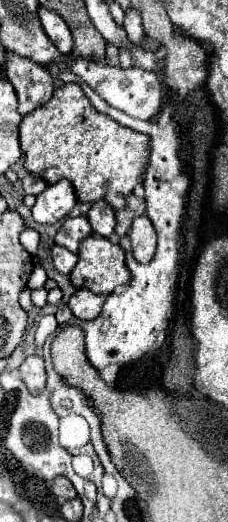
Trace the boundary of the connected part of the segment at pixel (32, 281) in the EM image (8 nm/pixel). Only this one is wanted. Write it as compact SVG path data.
M36 266L36 268L32 270L30 278L28 278L28 288L32 288L32 290L34 290L34 288L42 288L46 280L48 280L48 276L46 276L44 268L42 268L42 266Z

